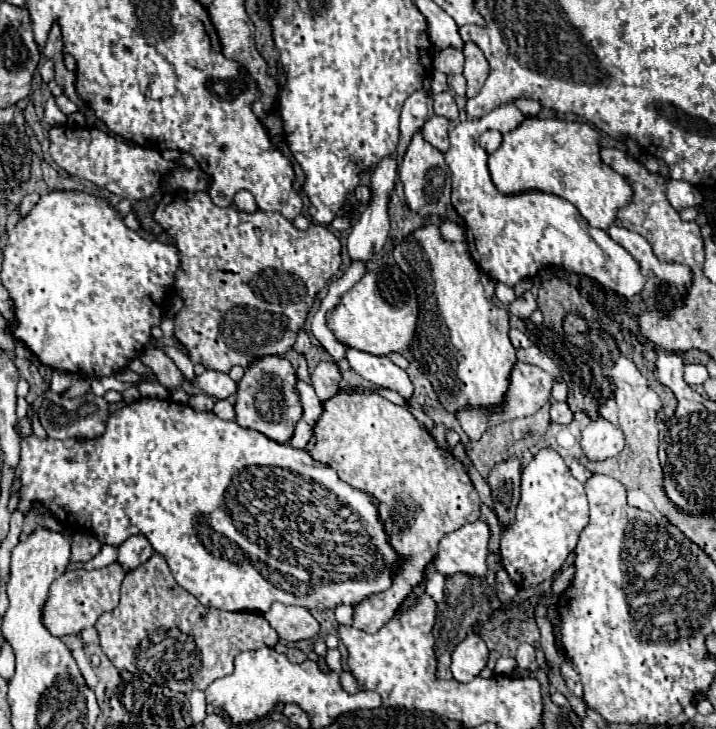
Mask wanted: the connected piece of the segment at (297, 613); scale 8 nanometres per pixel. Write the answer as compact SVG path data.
M274 603L266 613L266 621L278 633L282 641L294 643L302 639L310 639L318 633L320 625L304 607L292 607L284 603Z

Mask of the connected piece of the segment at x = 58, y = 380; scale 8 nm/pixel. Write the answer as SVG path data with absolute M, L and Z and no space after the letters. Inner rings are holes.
M54 371L52 379L50 379L50 389L62 393L62 391L66 391L70 387L70 381L72 381L70 373L66 373L66 371Z

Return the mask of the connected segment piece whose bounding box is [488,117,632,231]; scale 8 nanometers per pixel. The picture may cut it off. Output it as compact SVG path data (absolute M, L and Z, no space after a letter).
M524 119L514 131L506 133L502 145L488 155L488 169L502 195L518 195L522 191L558 195L570 201L592 227L604 231L616 221L616 211L632 197L626 179L602 163L598 133L580 121Z

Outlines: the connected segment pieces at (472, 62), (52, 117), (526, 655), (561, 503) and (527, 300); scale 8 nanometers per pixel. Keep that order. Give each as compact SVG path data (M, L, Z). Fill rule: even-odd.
M474 43L464 45L464 55L466 55L464 77L468 81L466 97L470 99L470 97L476 97L480 93L480 89L484 87L484 81L488 77L488 61Z
M50 97L46 103L46 111L44 111L44 119L48 125L64 125L66 123L66 115L56 107L56 97Z
M522 643L518 647L518 653L516 653L516 663L518 663L520 669L536 671L538 669L538 663L536 663L536 655L534 655L534 647L528 645L528 643Z
M540 449L522 469L522 495L514 521L500 539L502 565L510 581L520 589L536 587L552 579L570 551L576 549L578 535L588 521L588 501L584 485L570 475L564 459L552 449Z
M528 291L528 293L524 293L522 297L518 297L514 303L510 303L510 313L516 315L518 319L524 319L524 321L526 321L536 309L538 309L536 291Z

